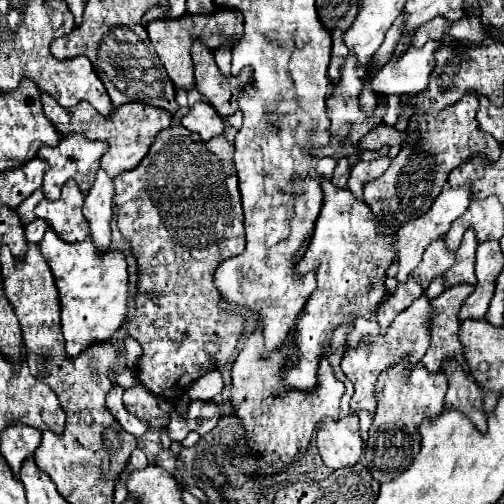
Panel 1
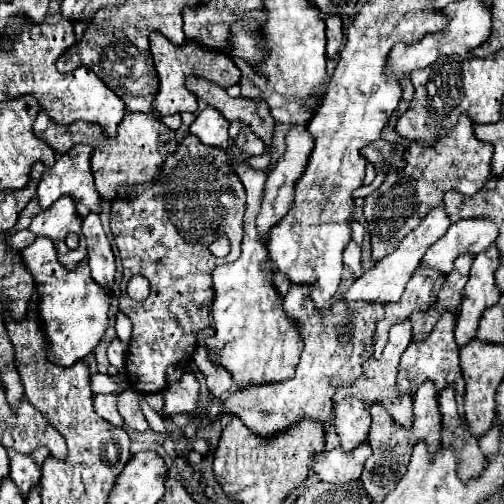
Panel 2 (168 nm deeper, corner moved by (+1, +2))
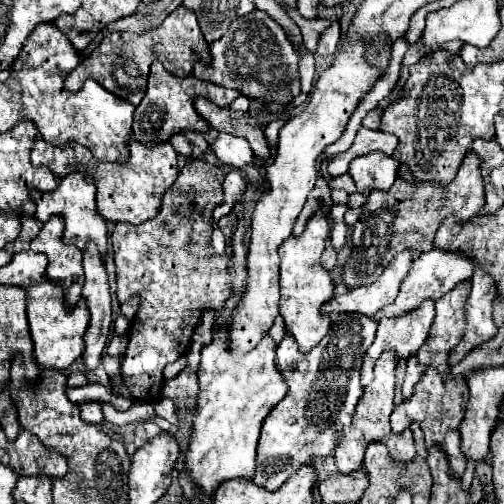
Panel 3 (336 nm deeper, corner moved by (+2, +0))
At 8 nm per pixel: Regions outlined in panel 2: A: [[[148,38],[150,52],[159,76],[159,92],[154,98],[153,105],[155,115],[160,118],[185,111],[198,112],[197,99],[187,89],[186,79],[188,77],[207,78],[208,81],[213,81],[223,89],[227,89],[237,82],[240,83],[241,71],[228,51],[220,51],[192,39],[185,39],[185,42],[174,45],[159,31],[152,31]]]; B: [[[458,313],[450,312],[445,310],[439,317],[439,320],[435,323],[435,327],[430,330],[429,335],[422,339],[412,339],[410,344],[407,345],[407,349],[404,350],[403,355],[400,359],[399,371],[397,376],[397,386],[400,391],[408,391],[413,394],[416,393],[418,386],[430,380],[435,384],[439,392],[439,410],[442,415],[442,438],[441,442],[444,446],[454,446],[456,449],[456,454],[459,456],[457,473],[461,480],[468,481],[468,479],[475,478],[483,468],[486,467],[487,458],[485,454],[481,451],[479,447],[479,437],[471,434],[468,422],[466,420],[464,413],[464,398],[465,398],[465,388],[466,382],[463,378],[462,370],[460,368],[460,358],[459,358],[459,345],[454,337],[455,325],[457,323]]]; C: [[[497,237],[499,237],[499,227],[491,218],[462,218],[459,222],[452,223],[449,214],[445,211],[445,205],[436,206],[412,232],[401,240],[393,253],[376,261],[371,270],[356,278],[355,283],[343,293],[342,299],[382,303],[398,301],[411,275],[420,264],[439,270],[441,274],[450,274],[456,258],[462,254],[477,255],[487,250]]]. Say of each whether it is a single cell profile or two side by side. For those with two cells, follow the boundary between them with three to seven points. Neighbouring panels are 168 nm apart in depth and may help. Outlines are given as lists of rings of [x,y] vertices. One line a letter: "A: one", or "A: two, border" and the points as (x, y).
A: one
B: two, border (439, 392), (447, 384), (454, 388), (457, 410), (463, 417)
C: two, border (452, 223), (426, 250), (420, 263)

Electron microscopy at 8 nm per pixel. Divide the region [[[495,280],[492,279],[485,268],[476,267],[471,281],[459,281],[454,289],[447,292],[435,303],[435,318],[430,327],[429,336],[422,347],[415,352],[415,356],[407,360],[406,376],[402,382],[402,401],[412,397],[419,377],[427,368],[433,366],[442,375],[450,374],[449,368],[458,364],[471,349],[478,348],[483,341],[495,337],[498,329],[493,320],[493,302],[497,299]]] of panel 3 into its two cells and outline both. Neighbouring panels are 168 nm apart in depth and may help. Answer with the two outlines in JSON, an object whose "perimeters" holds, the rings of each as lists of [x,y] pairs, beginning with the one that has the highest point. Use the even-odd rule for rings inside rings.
{"perimeters":[[[[476,267],[471,277],[470,293],[467,295],[466,328],[462,341],[450,352],[450,367],[458,364],[471,349],[478,348],[483,341],[490,340],[498,333],[493,320],[493,302],[497,298],[495,280],[486,273],[485,268]]],[[[459,281],[454,289],[451,289],[450,292],[447,292],[445,296],[442,296],[442,298],[435,303],[435,318],[432,327],[430,327],[429,336],[427,336],[427,340],[422,344],[422,347],[418,349],[418,352],[415,352],[415,356],[407,360],[406,376],[404,376],[401,389],[402,401],[412,397],[419,377],[425,373],[427,368],[433,366],[433,368],[438,369],[438,372],[442,375],[450,374],[449,368],[451,367],[449,366],[448,359],[450,352],[452,352],[454,347],[456,347],[463,338],[463,331],[466,328],[465,315],[467,295],[470,293],[470,289],[471,281]]]]}

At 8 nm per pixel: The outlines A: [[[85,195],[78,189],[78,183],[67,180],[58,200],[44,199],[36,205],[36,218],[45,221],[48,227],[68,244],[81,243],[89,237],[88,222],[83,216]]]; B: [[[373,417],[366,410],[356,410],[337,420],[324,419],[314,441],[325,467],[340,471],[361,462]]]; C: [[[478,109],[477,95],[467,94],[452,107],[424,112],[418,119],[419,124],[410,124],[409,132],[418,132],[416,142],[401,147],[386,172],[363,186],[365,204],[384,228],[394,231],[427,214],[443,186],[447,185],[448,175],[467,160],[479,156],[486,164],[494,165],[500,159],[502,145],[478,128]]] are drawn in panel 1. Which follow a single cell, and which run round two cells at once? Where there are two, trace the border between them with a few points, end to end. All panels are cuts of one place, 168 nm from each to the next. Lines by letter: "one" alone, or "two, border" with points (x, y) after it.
A: one
B: two, border (353, 414), (358, 418), (359, 435), (364, 444)
C: one

